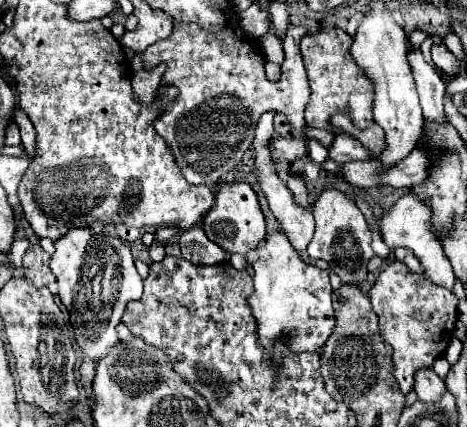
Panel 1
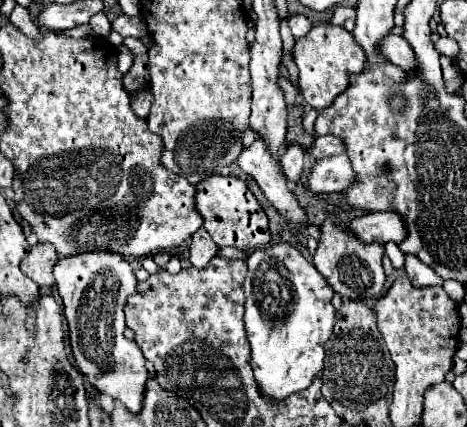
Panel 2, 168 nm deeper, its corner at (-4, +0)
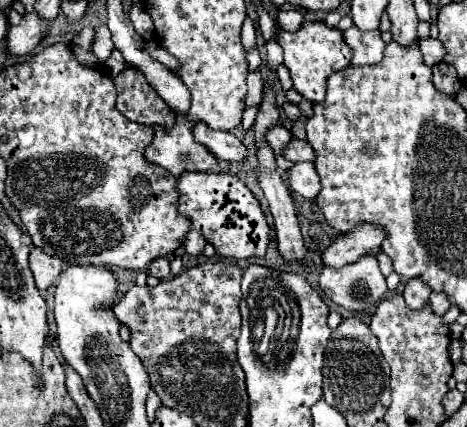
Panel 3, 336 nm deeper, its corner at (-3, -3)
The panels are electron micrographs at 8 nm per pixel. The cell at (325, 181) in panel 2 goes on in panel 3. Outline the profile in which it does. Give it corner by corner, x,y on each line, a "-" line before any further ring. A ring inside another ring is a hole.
301,162
289,170
289,186
303,198
313,200
321,190
321,180
315,164

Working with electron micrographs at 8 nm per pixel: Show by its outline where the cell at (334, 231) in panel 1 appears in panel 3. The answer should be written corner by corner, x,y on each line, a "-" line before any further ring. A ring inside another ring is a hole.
365,254
365,256
361,256
357,262
347,264
347,266
343,266
343,268
323,266
321,276
319,276
319,286
321,286
323,294
325,294
331,302
335,302
335,304
339,304
339,306
343,306
343,308
347,308
347,310
359,310
359,312
371,308
373,304
377,304
377,302
385,296
385,292
387,292
385,276
383,276
381,270
379,270
377,258
371,256
371,254

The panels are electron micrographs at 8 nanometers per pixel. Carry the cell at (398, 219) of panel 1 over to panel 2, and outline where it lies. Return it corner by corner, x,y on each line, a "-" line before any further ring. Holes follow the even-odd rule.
390,211
356,217
346,225
346,229
356,233
356,237
362,243
380,243
380,245
388,241
400,243
406,237
404,221
396,217
396,213
390,213

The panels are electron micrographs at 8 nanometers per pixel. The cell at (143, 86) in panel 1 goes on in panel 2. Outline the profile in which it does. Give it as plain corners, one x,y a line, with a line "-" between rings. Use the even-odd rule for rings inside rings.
146,91
146,93
136,93
132,95
132,101
130,101
134,113
138,117
146,117
150,113
150,105
152,105
152,93

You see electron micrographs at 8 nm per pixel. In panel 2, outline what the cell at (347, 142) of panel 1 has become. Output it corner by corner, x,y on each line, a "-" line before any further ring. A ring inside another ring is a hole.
322,135
322,137
316,137
312,147
308,149
308,153
316,159
322,159
322,157
330,157
330,155
340,155
344,153
344,143
338,139
338,137
332,137
332,135

